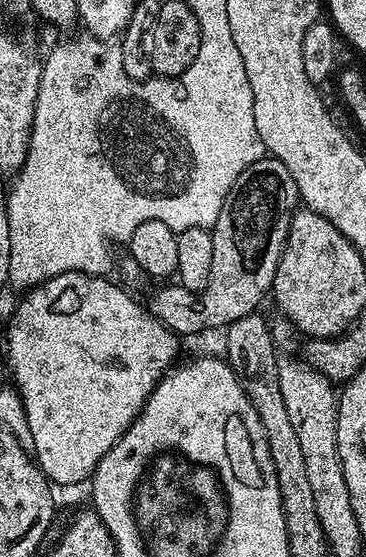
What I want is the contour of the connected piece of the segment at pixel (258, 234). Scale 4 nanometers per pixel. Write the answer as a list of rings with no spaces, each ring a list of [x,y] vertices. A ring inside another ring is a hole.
[[[268,155],[258,159],[241,173],[233,183],[232,189],[221,206],[220,216],[211,228],[212,262],[205,289],[189,291],[180,285],[162,287],[150,295],[148,310],[166,326],[169,331],[179,337],[198,335],[201,331],[224,329],[240,317],[253,314],[264,299],[273,290],[276,269],[279,268],[280,257],[286,248],[288,229],[291,228],[291,217],[299,208],[301,195],[295,178],[288,172],[288,167],[279,159]]]

